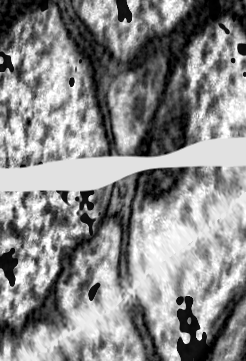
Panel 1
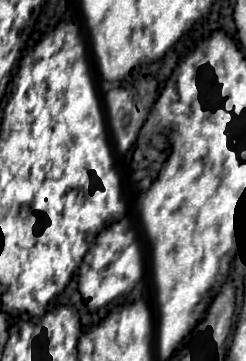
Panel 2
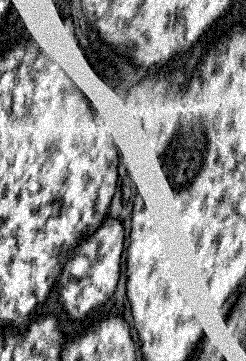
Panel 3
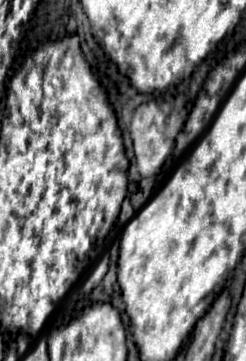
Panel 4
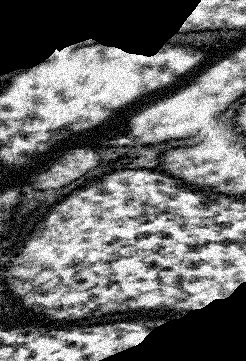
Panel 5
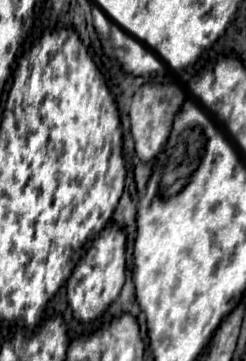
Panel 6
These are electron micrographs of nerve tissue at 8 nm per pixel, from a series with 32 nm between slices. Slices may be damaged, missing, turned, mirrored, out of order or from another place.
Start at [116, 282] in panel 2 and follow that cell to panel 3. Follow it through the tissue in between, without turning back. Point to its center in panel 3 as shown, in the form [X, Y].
[93, 276]

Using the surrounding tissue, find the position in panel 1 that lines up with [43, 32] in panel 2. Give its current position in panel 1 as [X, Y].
[15, 19]

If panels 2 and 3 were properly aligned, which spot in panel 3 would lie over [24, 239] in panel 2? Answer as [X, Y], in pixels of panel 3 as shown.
[0, 252]

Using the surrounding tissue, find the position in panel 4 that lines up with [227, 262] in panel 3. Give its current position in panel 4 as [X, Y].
[201, 260]

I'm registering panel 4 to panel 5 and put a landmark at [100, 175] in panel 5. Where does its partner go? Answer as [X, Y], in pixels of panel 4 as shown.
[128, 172]

